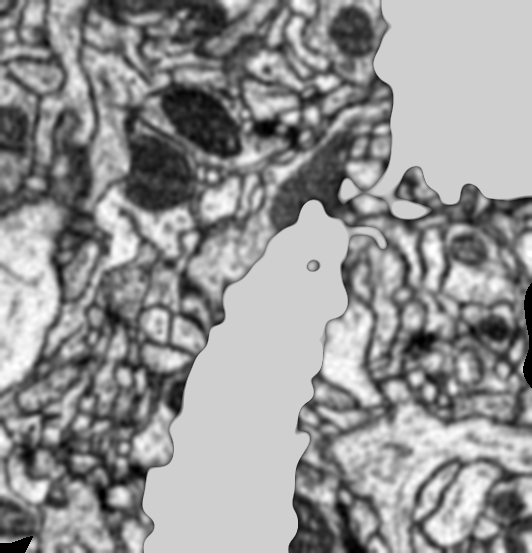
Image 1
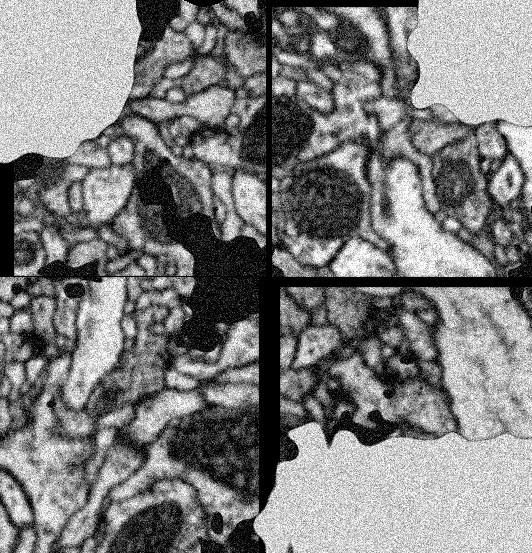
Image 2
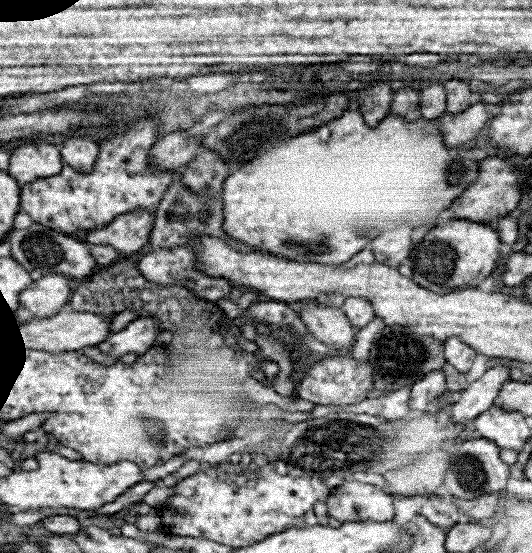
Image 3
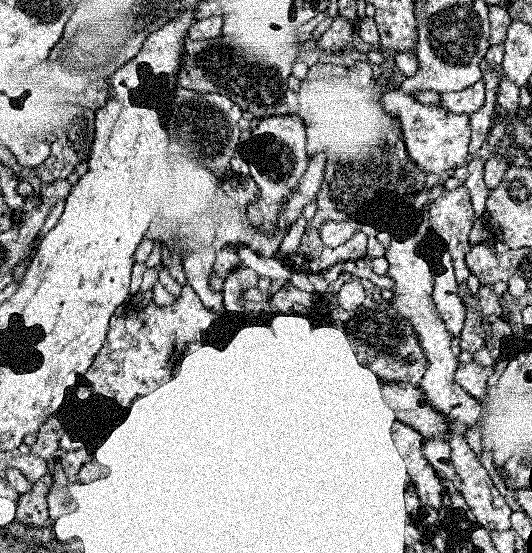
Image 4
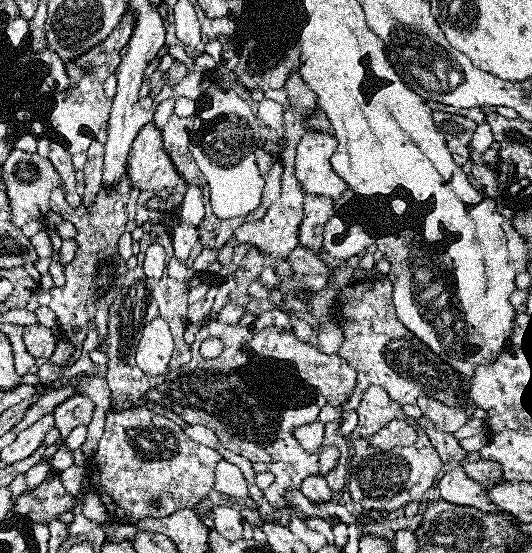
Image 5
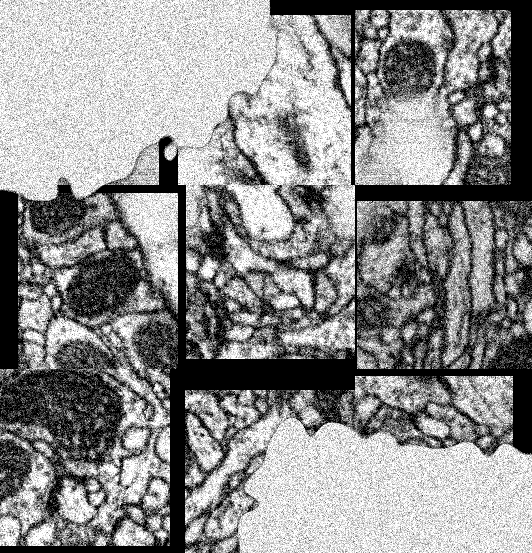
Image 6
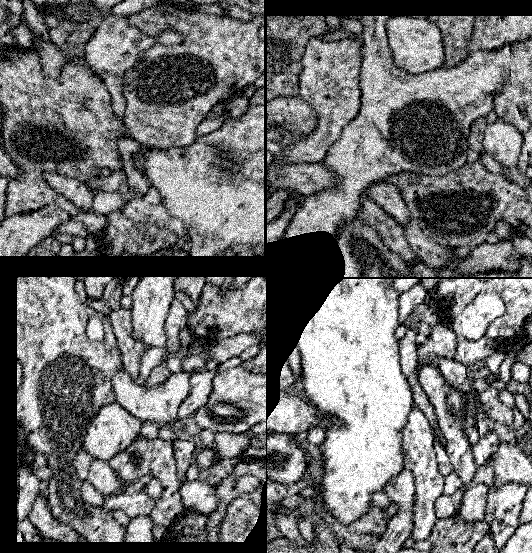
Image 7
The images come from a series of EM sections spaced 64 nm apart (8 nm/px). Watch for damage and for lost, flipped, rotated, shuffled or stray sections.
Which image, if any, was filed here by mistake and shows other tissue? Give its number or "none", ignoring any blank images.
3

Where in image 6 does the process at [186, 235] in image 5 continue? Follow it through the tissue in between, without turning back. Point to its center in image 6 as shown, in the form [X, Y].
[209, 268]

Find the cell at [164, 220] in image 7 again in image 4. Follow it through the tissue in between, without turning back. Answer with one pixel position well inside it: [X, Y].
[469, 378]

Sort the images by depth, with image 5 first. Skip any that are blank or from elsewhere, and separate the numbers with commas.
5, 6, 4, 2, 1, 7

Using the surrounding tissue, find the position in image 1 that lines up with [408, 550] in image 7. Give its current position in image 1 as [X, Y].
[100, 232]

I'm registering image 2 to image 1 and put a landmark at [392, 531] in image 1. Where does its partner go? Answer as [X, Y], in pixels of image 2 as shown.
[52, 547]

